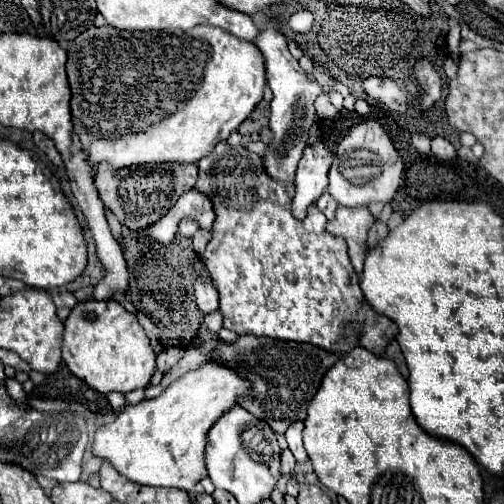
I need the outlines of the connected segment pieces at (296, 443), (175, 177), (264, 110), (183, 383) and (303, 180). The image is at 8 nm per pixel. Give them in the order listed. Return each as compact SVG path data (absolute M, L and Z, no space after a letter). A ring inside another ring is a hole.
M301 421L291 423L289 429L287 429L287 433L285 433L285 437L287 437L289 449L293 451L297 463L307 461L307 451L305 451L305 447L303 447L303 423L301 423Z
M161 163L161 165L141 165L141 167L125 167L125 169L113 169L109 165L99 165L93 173L95 187L99 191L99 197L119 223L129 231L139 231L149 225L153 225L157 219L161 219L169 207L185 193L189 187L195 185L197 179L197 165L195 163Z
M261 101L253 113L241 123L239 127L239 133L241 135L251 135L251 133L259 133L263 127L269 125L269 103L267 101Z
M205 363L205 367L199 367L197 371L189 371L181 379L173 381L159 397L141 401L137 405L129 405L113 423L101 425L95 433L95 445L93 451L97 457L113 463L113 467L125 475L127 479L151 485L151 487L177 487L183 491L193 491L193 487L207 477L205 471L205 445L207 445L207 433L209 427L221 417L229 407L239 405L237 399L241 395L253 393L253 387L237 375L237 371L229 371L229 367L217 367L217 363Z
M321 141L307 145L295 173L295 197L291 211L297 219L307 215L307 207L313 205L327 189L327 171L331 167L333 153Z

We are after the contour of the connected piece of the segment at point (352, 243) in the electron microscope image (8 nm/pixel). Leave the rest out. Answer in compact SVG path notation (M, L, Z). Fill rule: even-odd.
M339 207L335 219L327 223L327 231L335 237L343 237L349 245L349 259L353 269L361 275L363 259L367 253L367 233L375 225L375 217L367 207L345 209Z

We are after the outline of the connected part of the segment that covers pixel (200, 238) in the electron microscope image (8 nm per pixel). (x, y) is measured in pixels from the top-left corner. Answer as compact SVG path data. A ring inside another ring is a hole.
M197 231L192 237L194 250L197 254L201 255L205 251L205 245L209 243L211 239L211 231Z

